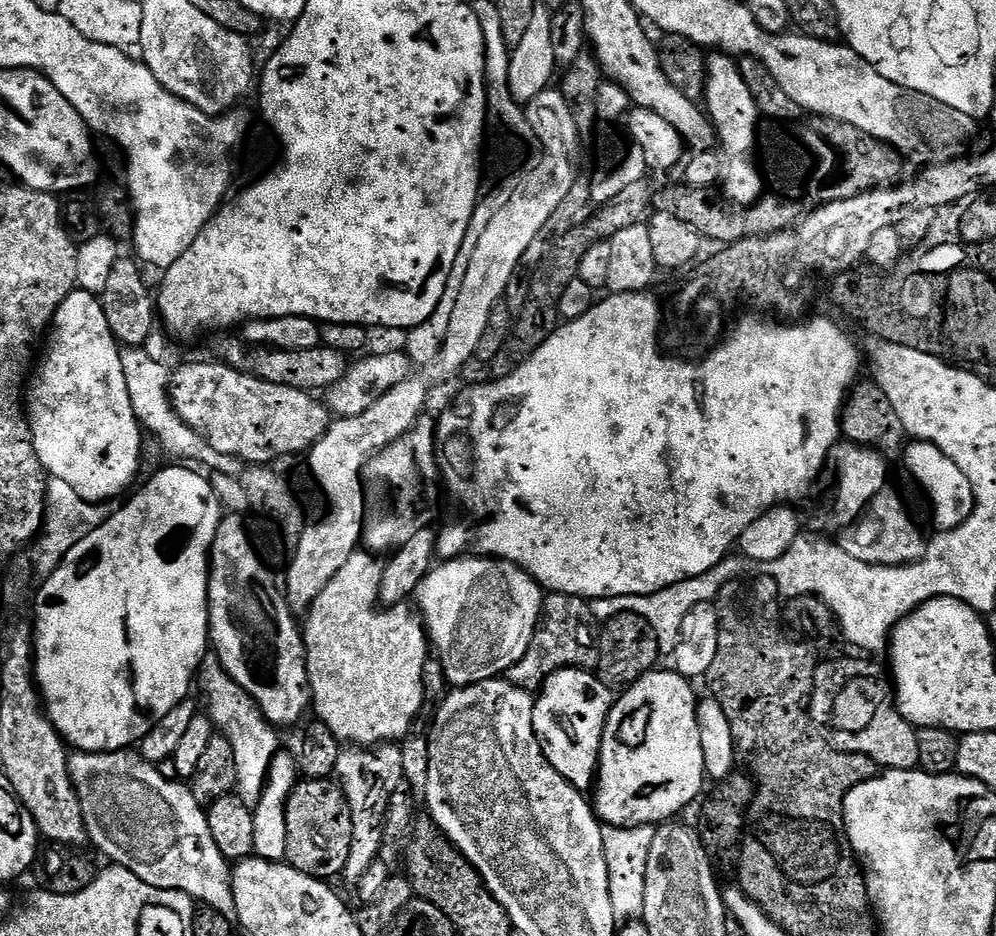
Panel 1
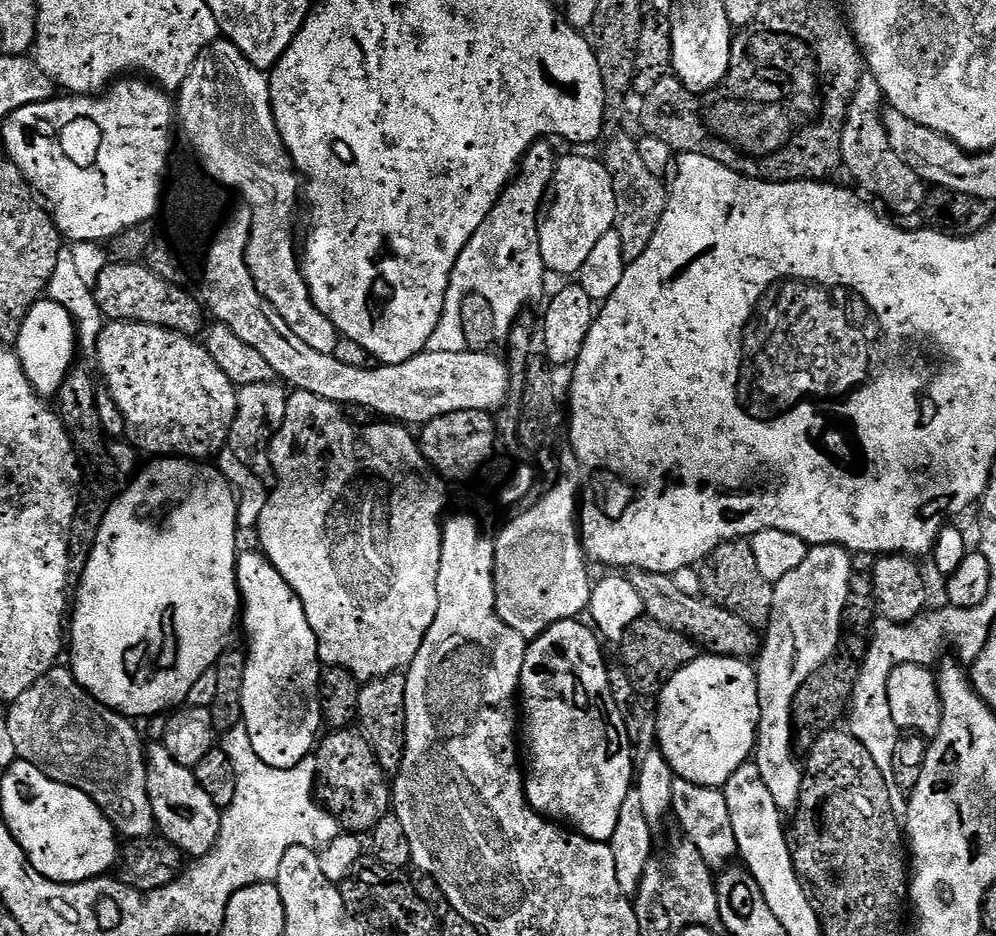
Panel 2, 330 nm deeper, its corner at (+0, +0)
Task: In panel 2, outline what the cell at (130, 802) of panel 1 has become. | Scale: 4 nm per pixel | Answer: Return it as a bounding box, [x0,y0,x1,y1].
[6,667,157,840]

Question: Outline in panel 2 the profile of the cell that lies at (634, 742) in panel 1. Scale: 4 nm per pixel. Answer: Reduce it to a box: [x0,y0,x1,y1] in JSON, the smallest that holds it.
[655,654,760,789]

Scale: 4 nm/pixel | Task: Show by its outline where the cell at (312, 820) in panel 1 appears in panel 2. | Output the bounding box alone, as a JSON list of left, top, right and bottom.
[314,730,392,834]

